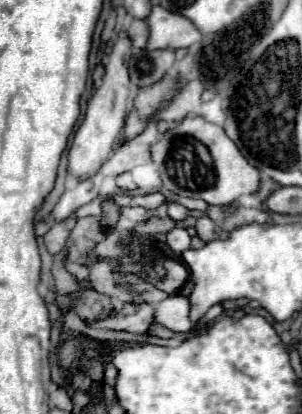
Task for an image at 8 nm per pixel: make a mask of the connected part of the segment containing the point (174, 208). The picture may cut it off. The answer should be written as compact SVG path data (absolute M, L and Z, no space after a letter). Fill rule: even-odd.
M170 203L168 205L168 215L174 221L182 221L182 219L186 219L190 215L190 211L184 205L180 205L180 203Z

